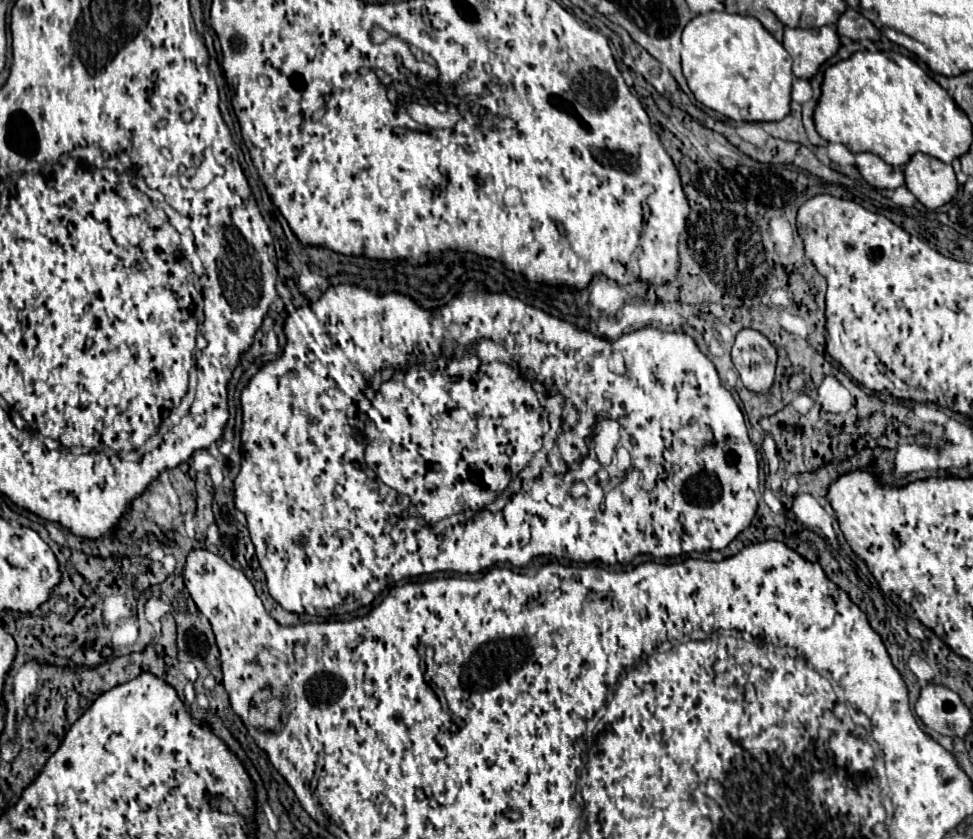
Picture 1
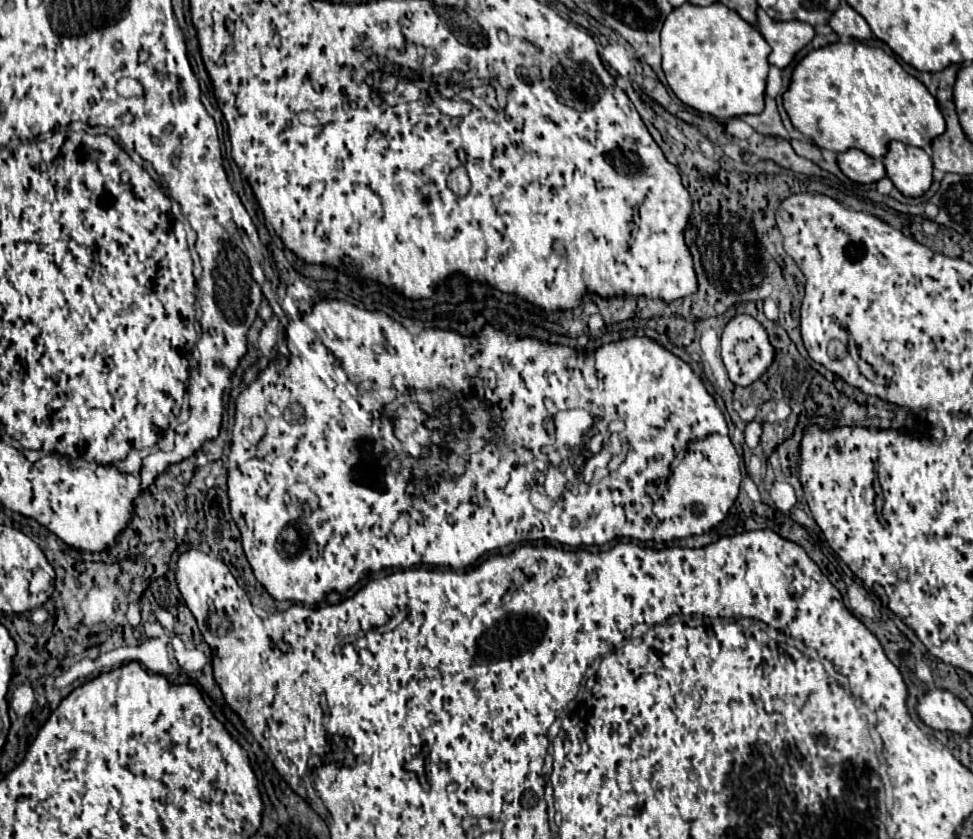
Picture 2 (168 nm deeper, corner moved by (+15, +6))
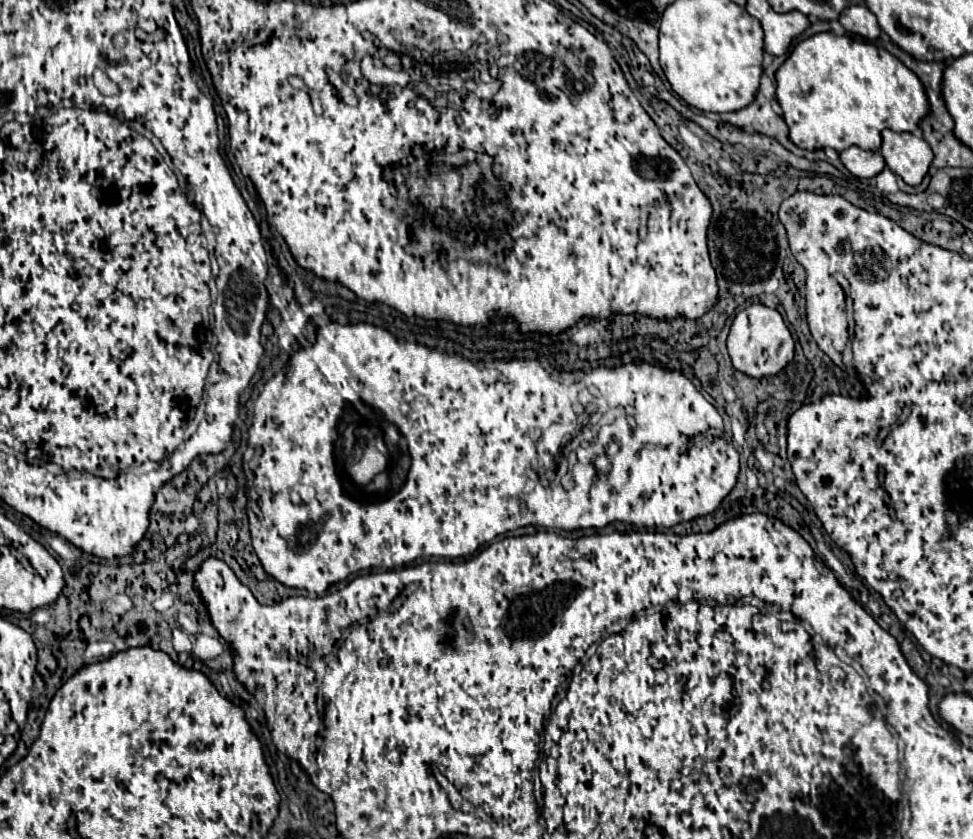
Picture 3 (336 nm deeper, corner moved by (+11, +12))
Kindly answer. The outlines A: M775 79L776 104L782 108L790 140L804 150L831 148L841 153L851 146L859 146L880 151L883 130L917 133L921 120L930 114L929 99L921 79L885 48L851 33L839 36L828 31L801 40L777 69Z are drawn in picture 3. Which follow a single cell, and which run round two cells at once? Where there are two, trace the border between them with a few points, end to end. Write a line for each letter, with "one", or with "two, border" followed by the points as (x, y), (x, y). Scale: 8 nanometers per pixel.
A: one

